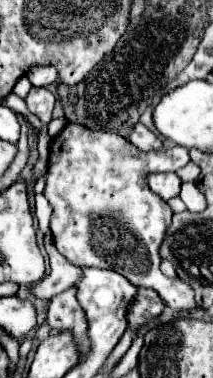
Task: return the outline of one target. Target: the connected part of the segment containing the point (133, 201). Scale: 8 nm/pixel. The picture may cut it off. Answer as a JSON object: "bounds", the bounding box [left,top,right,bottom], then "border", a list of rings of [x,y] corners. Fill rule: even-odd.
{"bounds":[44,122,196,312],"border":[[[72,122],[66,124],[64,130],[50,142],[50,158],[48,158],[46,188],[44,188],[44,196],[52,206],[50,230],[54,236],[54,246],[74,266],[108,268],[122,274],[138,288],[156,290],[160,298],[166,302],[166,306],[172,308],[174,312],[194,310],[196,308],[194,290],[186,282],[180,282],[180,278],[174,278],[174,280],[166,278],[160,270],[158,246],[164,240],[164,232],[170,224],[172,210],[158,194],[154,194],[148,188],[148,182],[146,182],[150,172],[176,172],[188,162],[190,162],[188,148],[182,148],[182,146],[170,146],[156,152],[142,152],[120,134],[90,130],[86,126],[72,124]]]}

